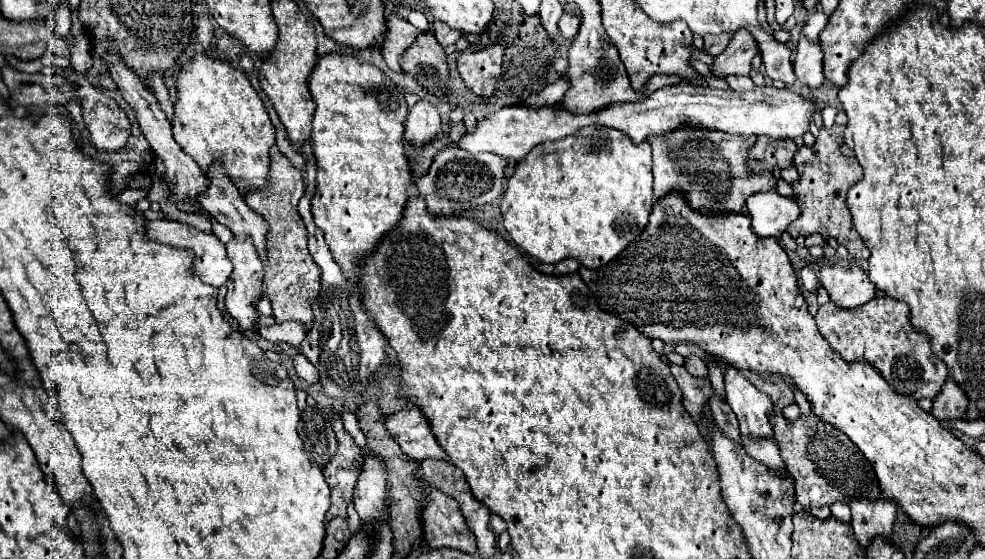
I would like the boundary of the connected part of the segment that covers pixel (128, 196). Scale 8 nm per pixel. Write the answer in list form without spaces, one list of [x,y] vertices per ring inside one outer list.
[[[148,187],[146,189],[128,189],[128,191],[122,191],[118,199],[128,205],[136,205],[136,201],[140,201],[140,197],[146,197],[146,195],[148,195]]]

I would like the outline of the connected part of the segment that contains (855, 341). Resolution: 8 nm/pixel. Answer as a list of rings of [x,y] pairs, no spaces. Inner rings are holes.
[[[886,295],[874,297],[854,309],[844,309],[828,301],[818,307],[816,323],[836,353],[846,361],[870,361],[870,365],[874,365],[886,383],[900,395],[916,401],[924,397],[934,399],[948,377],[946,363],[932,355],[930,337],[910,323],[910,307],[904,301],[894,301]]]

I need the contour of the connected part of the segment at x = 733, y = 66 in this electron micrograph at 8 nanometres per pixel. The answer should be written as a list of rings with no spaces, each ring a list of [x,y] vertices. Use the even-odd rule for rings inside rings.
[[[740,31],[730,39],[728,47],[714,59],[712,75],[718,79],[724,79],[728,75],[748,75],[752,69],[750,63],[756,55],[756,43],[752,41],[752,37],[748,37],[748,33]]]

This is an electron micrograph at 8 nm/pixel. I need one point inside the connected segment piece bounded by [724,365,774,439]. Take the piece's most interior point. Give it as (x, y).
(751, 407)

